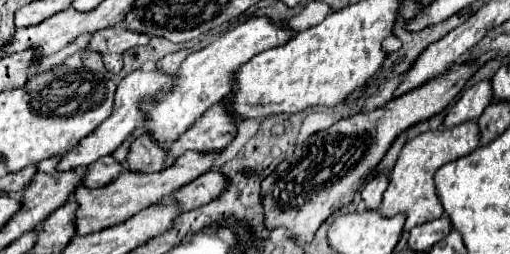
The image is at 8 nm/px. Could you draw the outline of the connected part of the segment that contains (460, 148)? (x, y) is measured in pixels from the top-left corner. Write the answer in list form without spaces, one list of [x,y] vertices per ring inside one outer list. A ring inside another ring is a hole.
[[[475,121],[461,123],[453,129],[439,129],[439,131],[421,133],[419,137],[411,139],[403,147],[403,151],[389,175],[389,187],[383,195],[383,203],[379,207],[379,213],[383,217],[395,217],[399,213],[407,215],[407,221],[403,227],[405,231],[411,231],[417,225],[423,225],[423,223],[429,223],[429,221],[441,217],[443,215],[441,203],[437,203],[437,193],[433,191],[435,171],[445,163],[451,163],[459,157],[473,153],[477,147],[479,147],[479,127]]]

